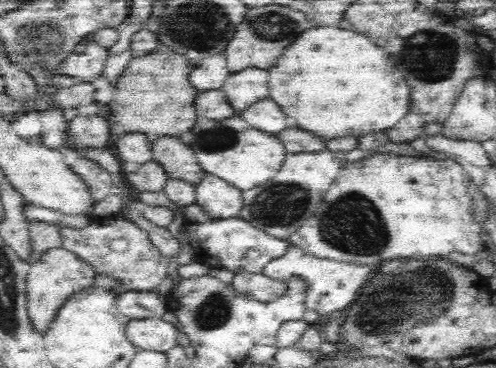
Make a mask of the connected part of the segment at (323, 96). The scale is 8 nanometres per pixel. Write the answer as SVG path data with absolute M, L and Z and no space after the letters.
M316 27L298 35L282 57L268 69L270 75L270 99L276 101L288 117L294 117L298 127L314 133L316 137L360 137L370 131L384 131L396 125L408 113L408 85L400 71L392 69L384 51L364 35L356 35L338 27Z

